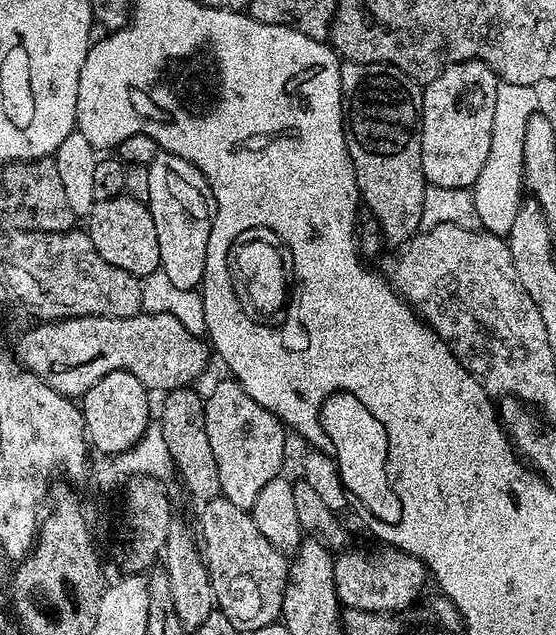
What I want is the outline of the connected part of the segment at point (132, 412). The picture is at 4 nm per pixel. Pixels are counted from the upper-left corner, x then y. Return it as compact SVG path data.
M110 371L110 375L102 375L90 391L86 391L82 398L82 412L84 415L84 431L91 448L100 453L115 455L134 447L143 432L146 431L150 416L148 416L149 390L145 389L130 371Z

